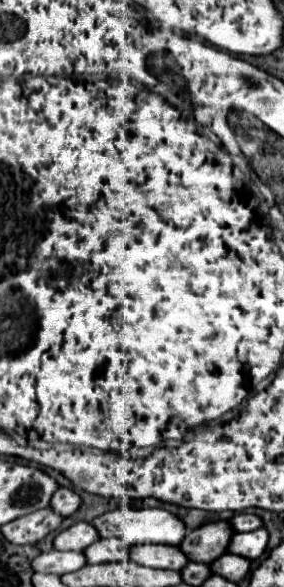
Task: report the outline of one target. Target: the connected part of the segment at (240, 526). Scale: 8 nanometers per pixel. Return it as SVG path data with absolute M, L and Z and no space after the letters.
M241 513L241 515L235 515L231 521L229 521L231 529L235 533L247 533L247 531L255 531L263 525L263 521L257 517L257 515L251 515L251 513Z

